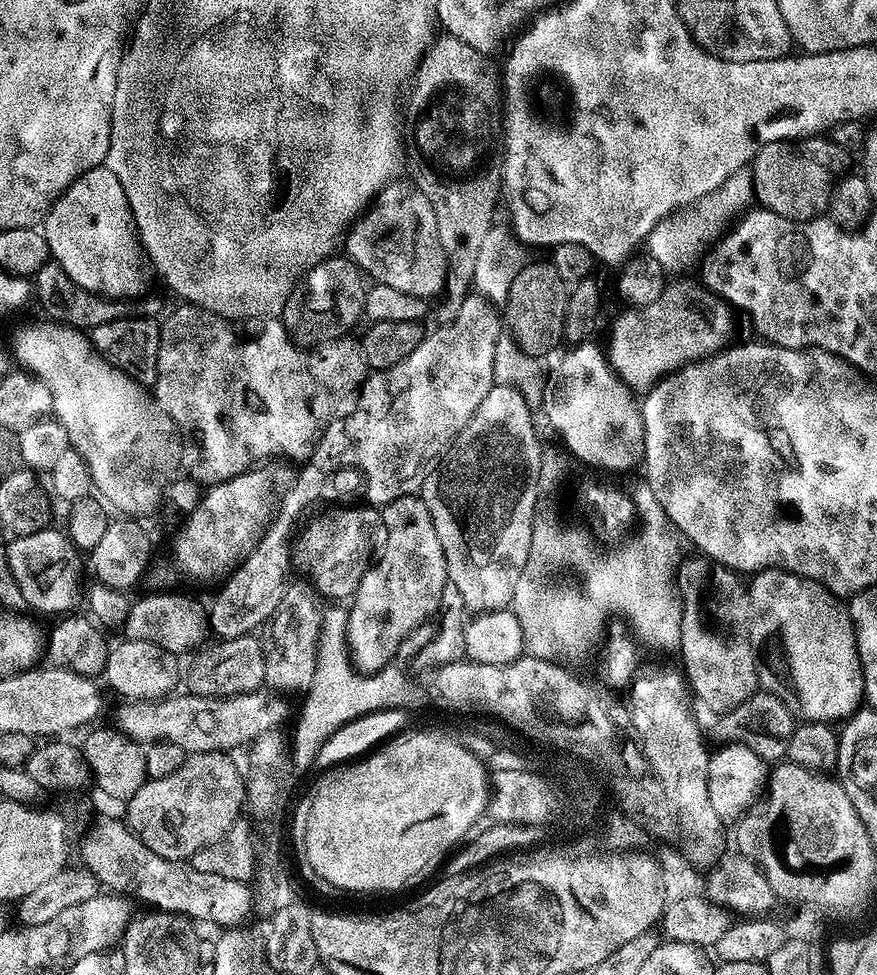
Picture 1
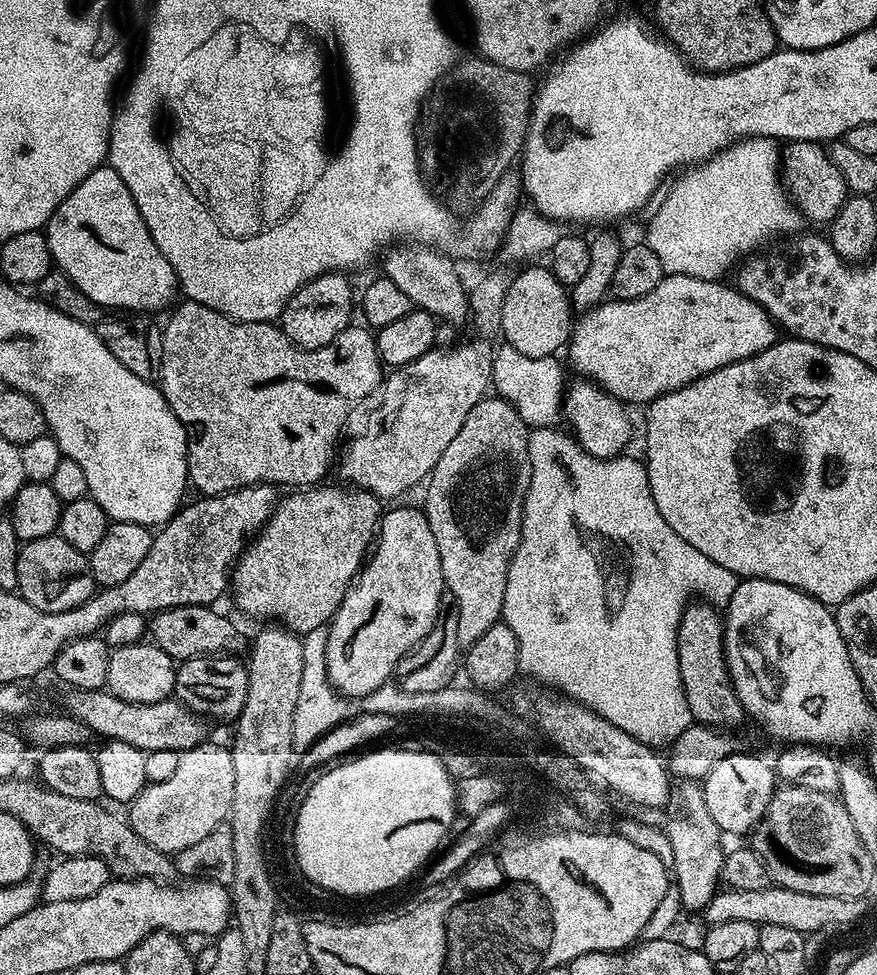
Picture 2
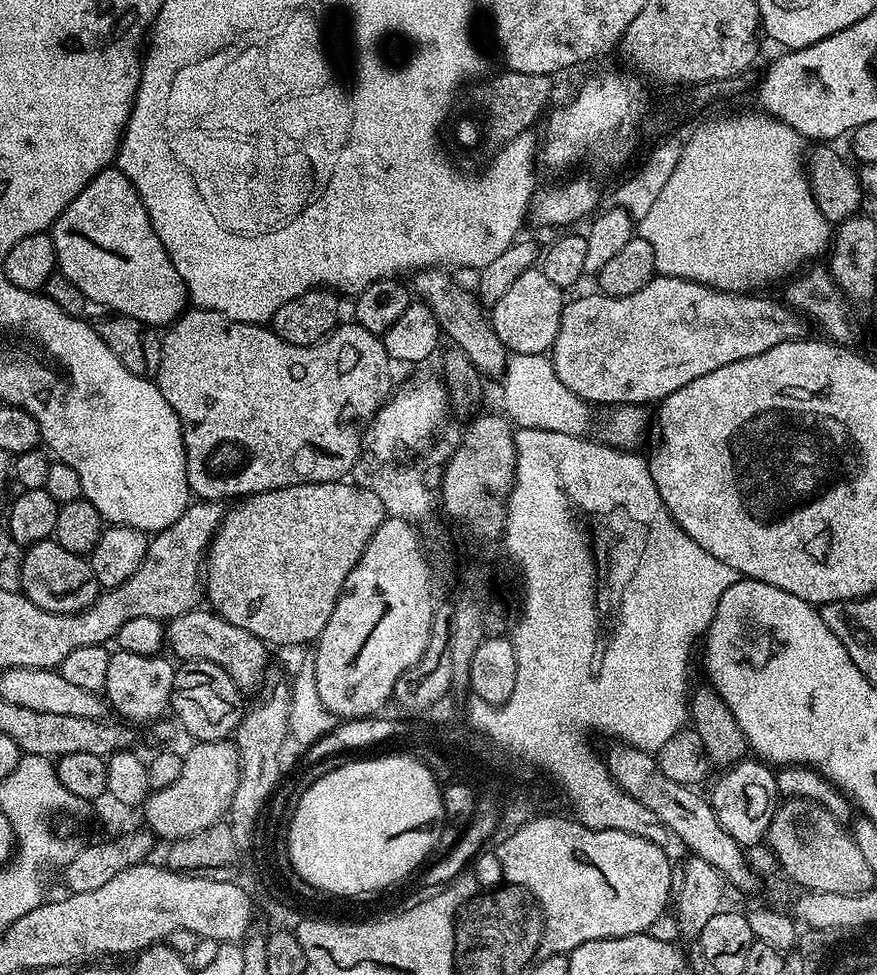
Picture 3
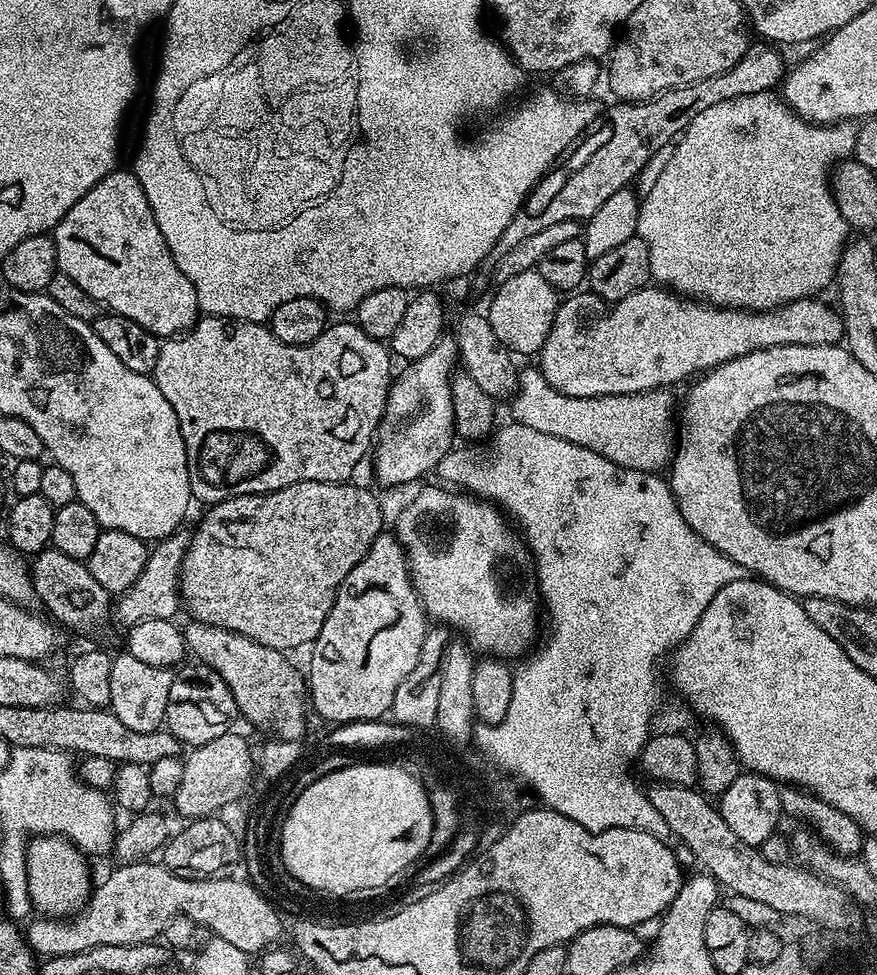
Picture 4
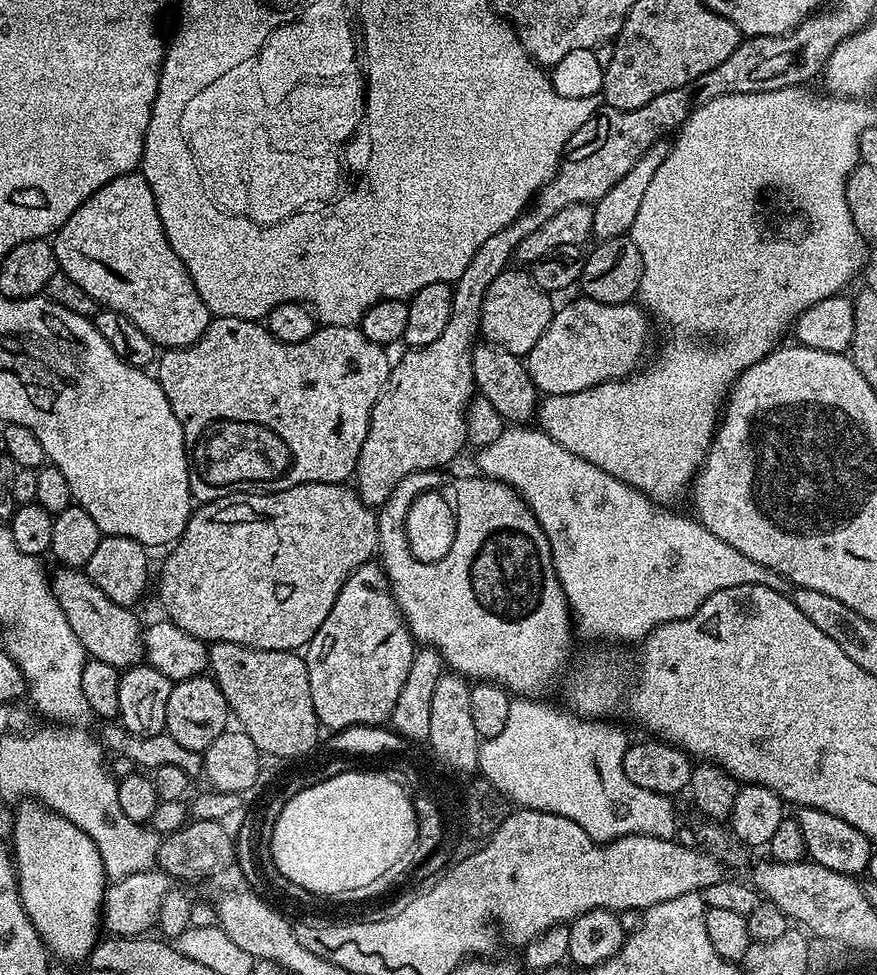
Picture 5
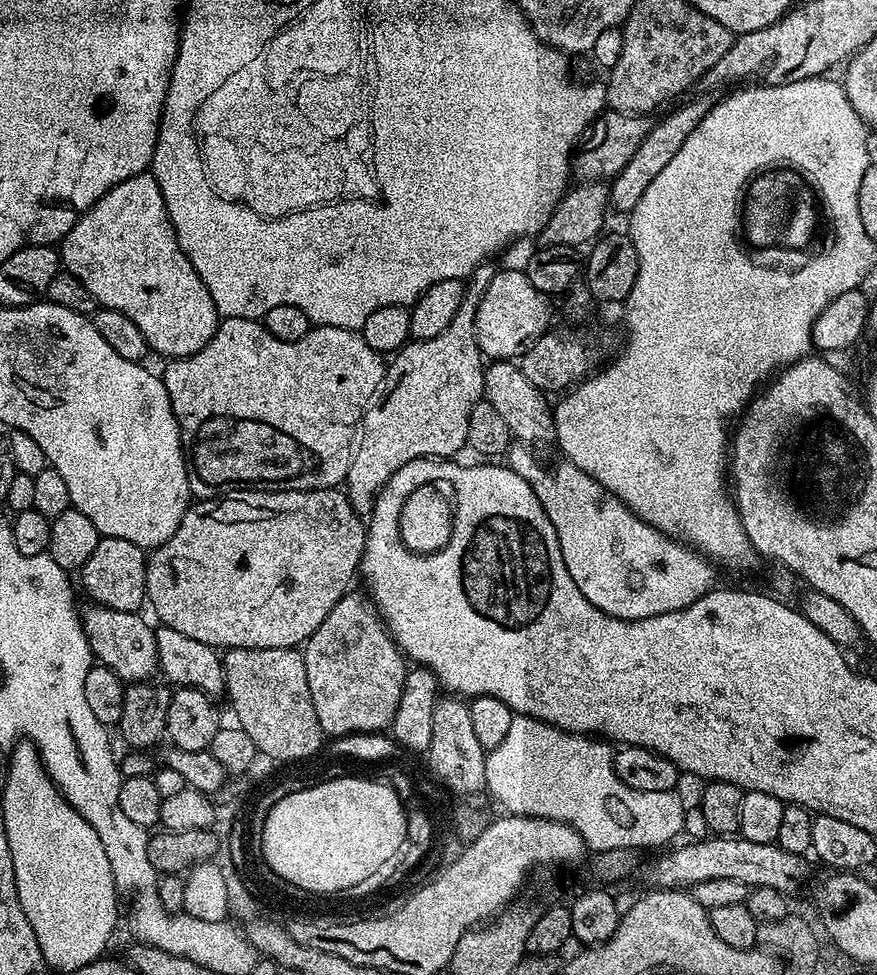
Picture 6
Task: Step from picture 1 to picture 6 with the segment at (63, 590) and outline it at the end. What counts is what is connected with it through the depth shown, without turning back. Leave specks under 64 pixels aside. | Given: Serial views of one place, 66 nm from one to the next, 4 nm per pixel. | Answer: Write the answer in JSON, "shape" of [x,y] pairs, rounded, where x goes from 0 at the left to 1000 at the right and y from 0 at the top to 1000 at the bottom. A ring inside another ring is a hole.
{"shape":[[[101,618],[94,628],[96,649],[106,674],[143,699],[169,699],[180,689],[178,644],[163,636],[160,628],[140,628],[115,619]]]}

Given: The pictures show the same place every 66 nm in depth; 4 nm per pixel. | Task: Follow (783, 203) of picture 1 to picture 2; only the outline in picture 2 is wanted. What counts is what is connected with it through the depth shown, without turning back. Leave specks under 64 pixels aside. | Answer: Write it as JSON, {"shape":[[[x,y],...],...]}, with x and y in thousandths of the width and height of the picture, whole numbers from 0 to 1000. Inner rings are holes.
{"shape":[[[905,144],[895,147],[889,161],[892,188],[908,214],[918,227],[948,231],[949,225],[960,215],[969,198],[956,170],[949,165],[945,153],[928,144]]]}

